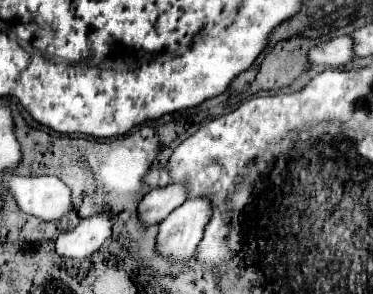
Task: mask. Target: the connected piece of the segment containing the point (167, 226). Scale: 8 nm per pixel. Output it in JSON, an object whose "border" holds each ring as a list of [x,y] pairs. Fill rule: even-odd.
{"border":[[[207,199],[185,201],[163,223],[159,223],[155,249],[163,257],[185,265],[195,255],[209,217],[211,205]]]}

